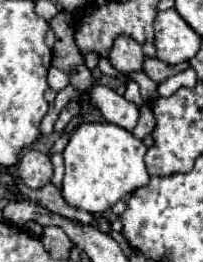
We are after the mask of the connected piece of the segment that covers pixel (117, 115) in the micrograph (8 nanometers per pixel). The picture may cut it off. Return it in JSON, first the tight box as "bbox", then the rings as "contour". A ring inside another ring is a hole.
{"bbox":[41,85,139,135],"contour":[[[67,85],[65,89],[61,89],[57,93],[55,101],[49,103],[49,111],[47,111],[45,119],[41,121],[41,133],[43,135],[49,135],[53,131],[53,123],[55,123],[59,111],[71,101],[79,101],[79,103],[89,101],[93,107],[97,107],[101,111],[101,115],[105,117],[107,123],[119,125],[127,131],[133,131],[133,127],[137,125],[139,109],[133,103],[129,103],[125,97],[115,93],[113,89],[109,89],[105,85],[93,85],[85,91],[79,91],[73,85]]]}

